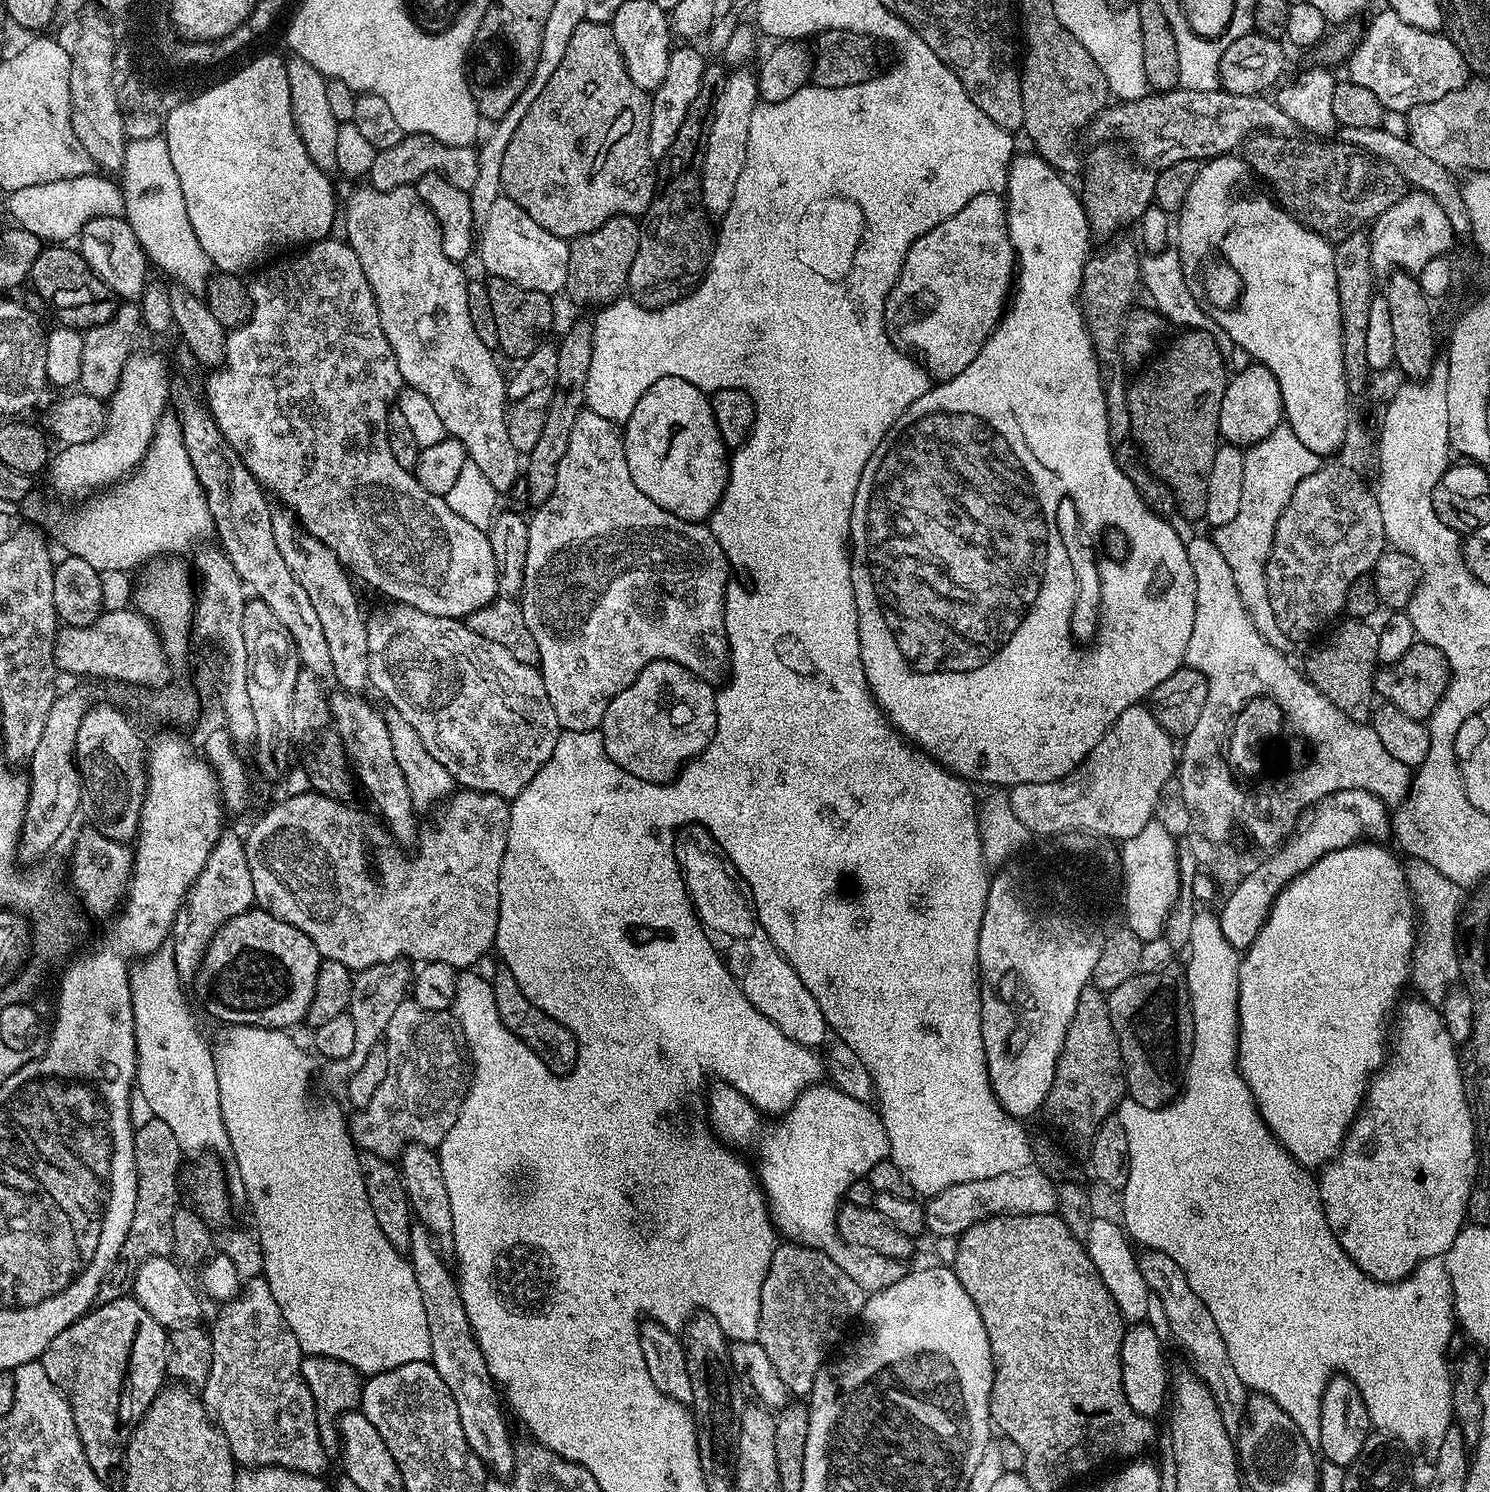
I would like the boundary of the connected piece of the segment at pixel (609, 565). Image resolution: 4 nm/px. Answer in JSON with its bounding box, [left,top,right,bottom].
[518,410,730,731]

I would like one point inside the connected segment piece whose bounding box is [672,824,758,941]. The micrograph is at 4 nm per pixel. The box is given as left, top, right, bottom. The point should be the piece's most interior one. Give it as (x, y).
(713, 894)

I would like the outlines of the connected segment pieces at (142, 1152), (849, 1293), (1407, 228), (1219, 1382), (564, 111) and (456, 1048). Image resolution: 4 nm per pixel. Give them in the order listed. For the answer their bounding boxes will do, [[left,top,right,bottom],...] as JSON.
[[97,1118,182,1305],[758,1242,866,1398],[1370,190,1454,274],[1138,1250,1249,1433],[502,20,656,241],[362,998,472,1161]]

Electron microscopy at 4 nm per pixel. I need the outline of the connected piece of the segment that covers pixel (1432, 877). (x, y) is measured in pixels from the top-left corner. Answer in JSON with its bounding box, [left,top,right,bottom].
[1405,857,1464,1007]

